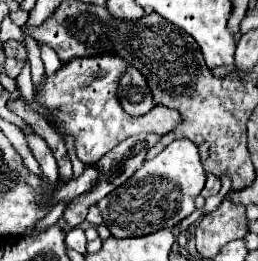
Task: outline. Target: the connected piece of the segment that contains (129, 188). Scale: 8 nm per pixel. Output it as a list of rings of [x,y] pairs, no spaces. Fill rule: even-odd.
[[[176,139],[166,145],[154,159],[146,159],[142,167],[118,189],[108,193],[100,203],[104,225],[118,239],[156,233],[158,229],[174,227],[188,217],[196,205],[194,199],[206,183],[206,173],[200,163],[198,147],[190,139]]]

